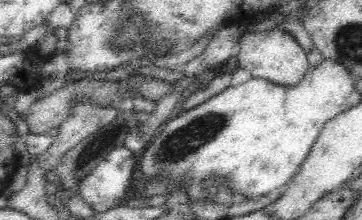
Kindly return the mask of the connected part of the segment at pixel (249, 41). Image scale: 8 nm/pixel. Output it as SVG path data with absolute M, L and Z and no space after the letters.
M284 27L255 33L244 28L238 40L240 50L236 60L239 67L248 69L253 78L262 78L276 85L293 86L298 85L309 70L307 54Z

